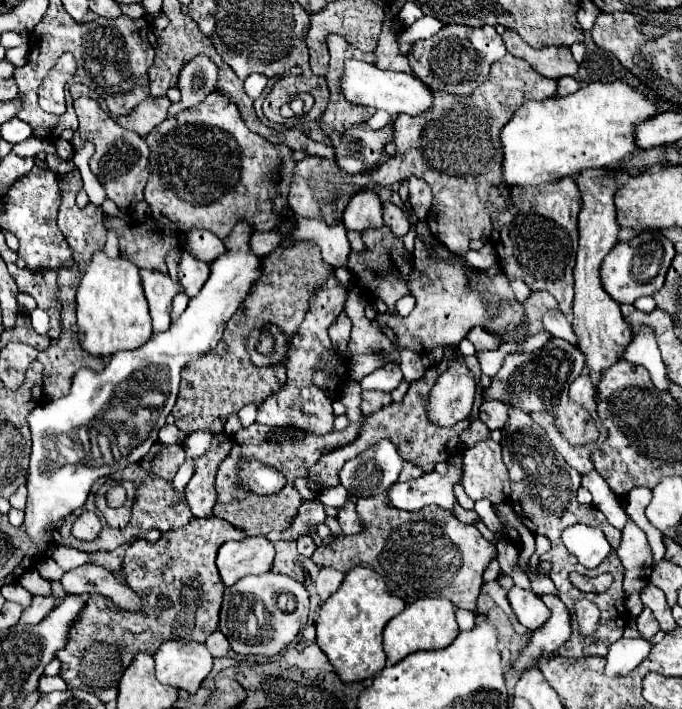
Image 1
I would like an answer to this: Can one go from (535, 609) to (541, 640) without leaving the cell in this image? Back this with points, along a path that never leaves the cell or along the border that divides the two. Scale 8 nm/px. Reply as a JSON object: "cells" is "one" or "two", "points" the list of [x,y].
{"cells":"two","points":[[533,631],[538,631],[542,628],[551,616],[550,607],[544,604],[541,597]]}

